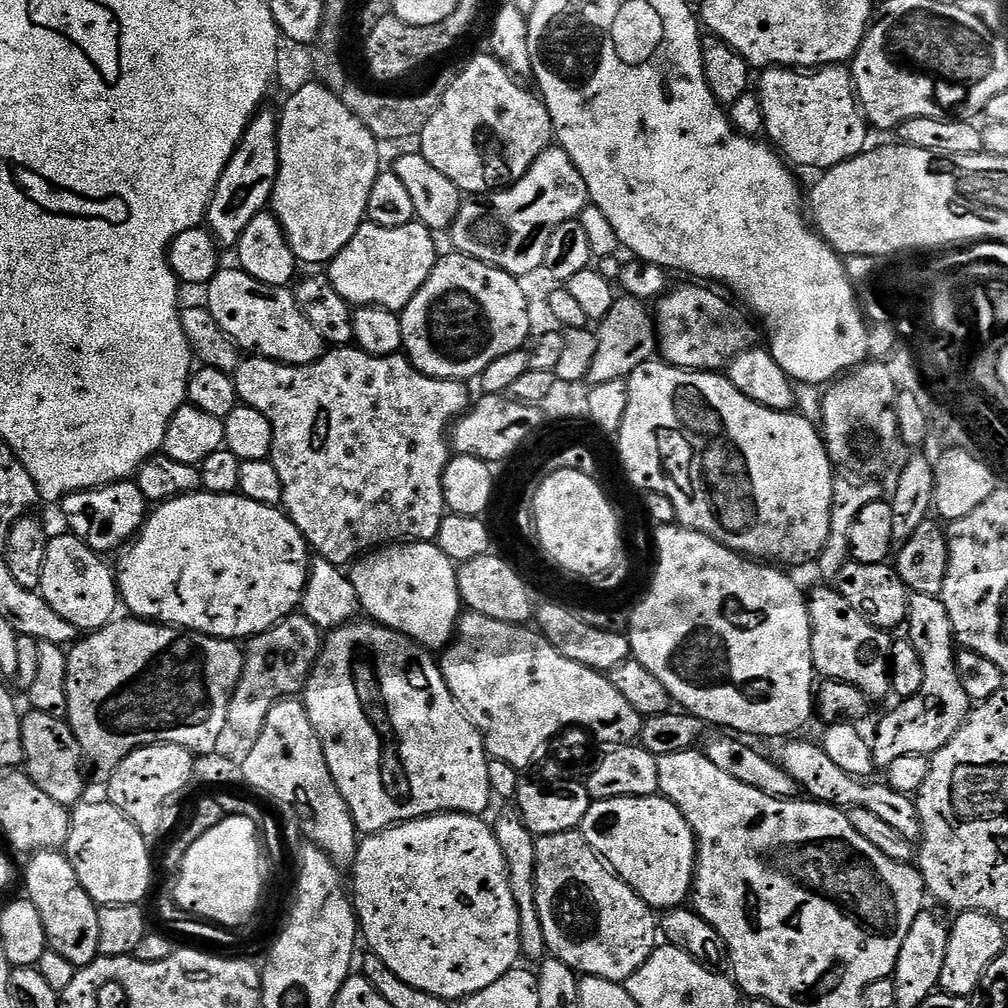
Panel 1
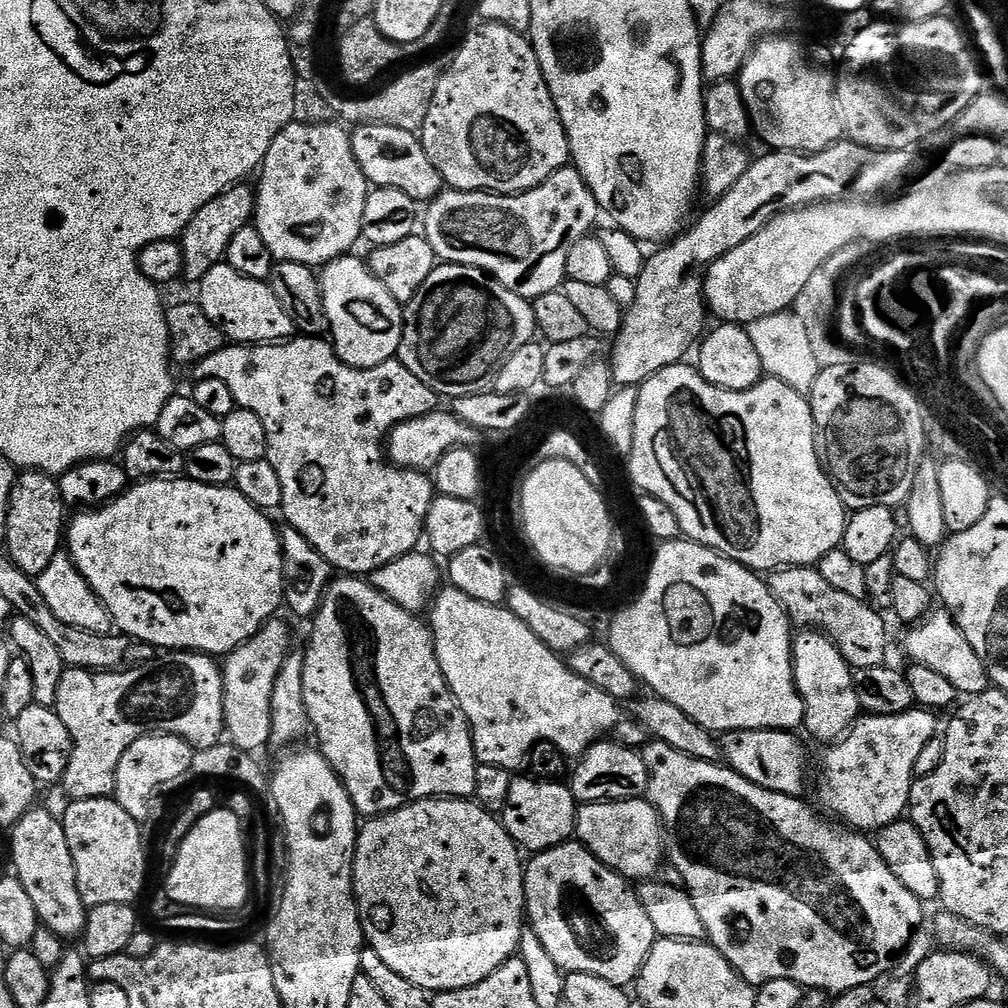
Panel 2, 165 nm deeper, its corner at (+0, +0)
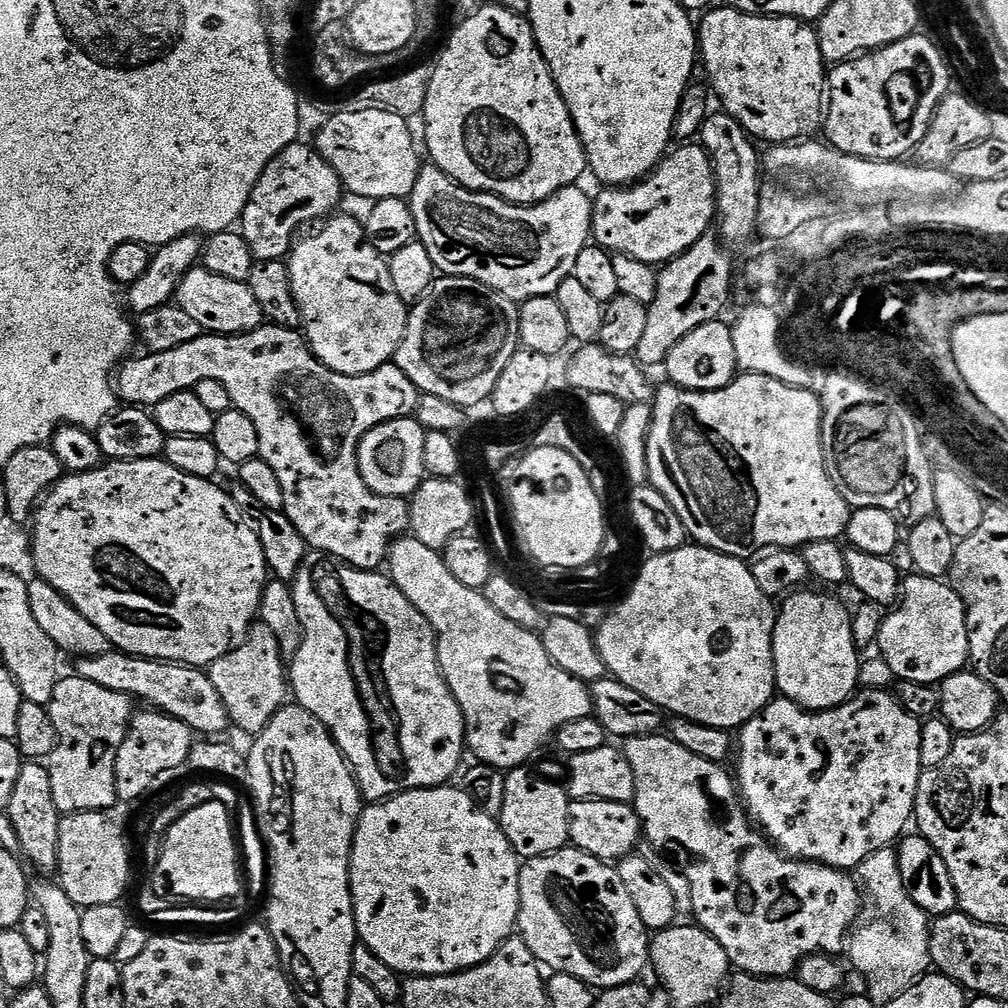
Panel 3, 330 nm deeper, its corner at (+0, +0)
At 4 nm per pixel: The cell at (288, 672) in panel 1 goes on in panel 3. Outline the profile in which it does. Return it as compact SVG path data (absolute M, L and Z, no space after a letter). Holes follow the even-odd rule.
M259 622L253 623L244 641L233 652L209 664L206 671L210 682L214 682L214 690L222 697L231 727L251 734L258 734L268 725L272 715L284 707L290 692L290 676L278 638L274 638L270 626Z

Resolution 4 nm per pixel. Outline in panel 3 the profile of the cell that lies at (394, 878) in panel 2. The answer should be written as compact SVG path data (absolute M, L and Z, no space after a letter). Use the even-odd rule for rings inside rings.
M441 786L439 788L415 788L400 792L383 802L372 802L360 813L356 824L356 836L352 840L352 865L350 866L350 886L352 905L356 915L356 935L359 943L365 944L386 966L405 977L445 976L464 972L467 968L486 962L495 952L500 951L502 942L514 935L520 919L520 869L521 857L510 846L506 834L499 826L497 817L486 814L459 787Z

